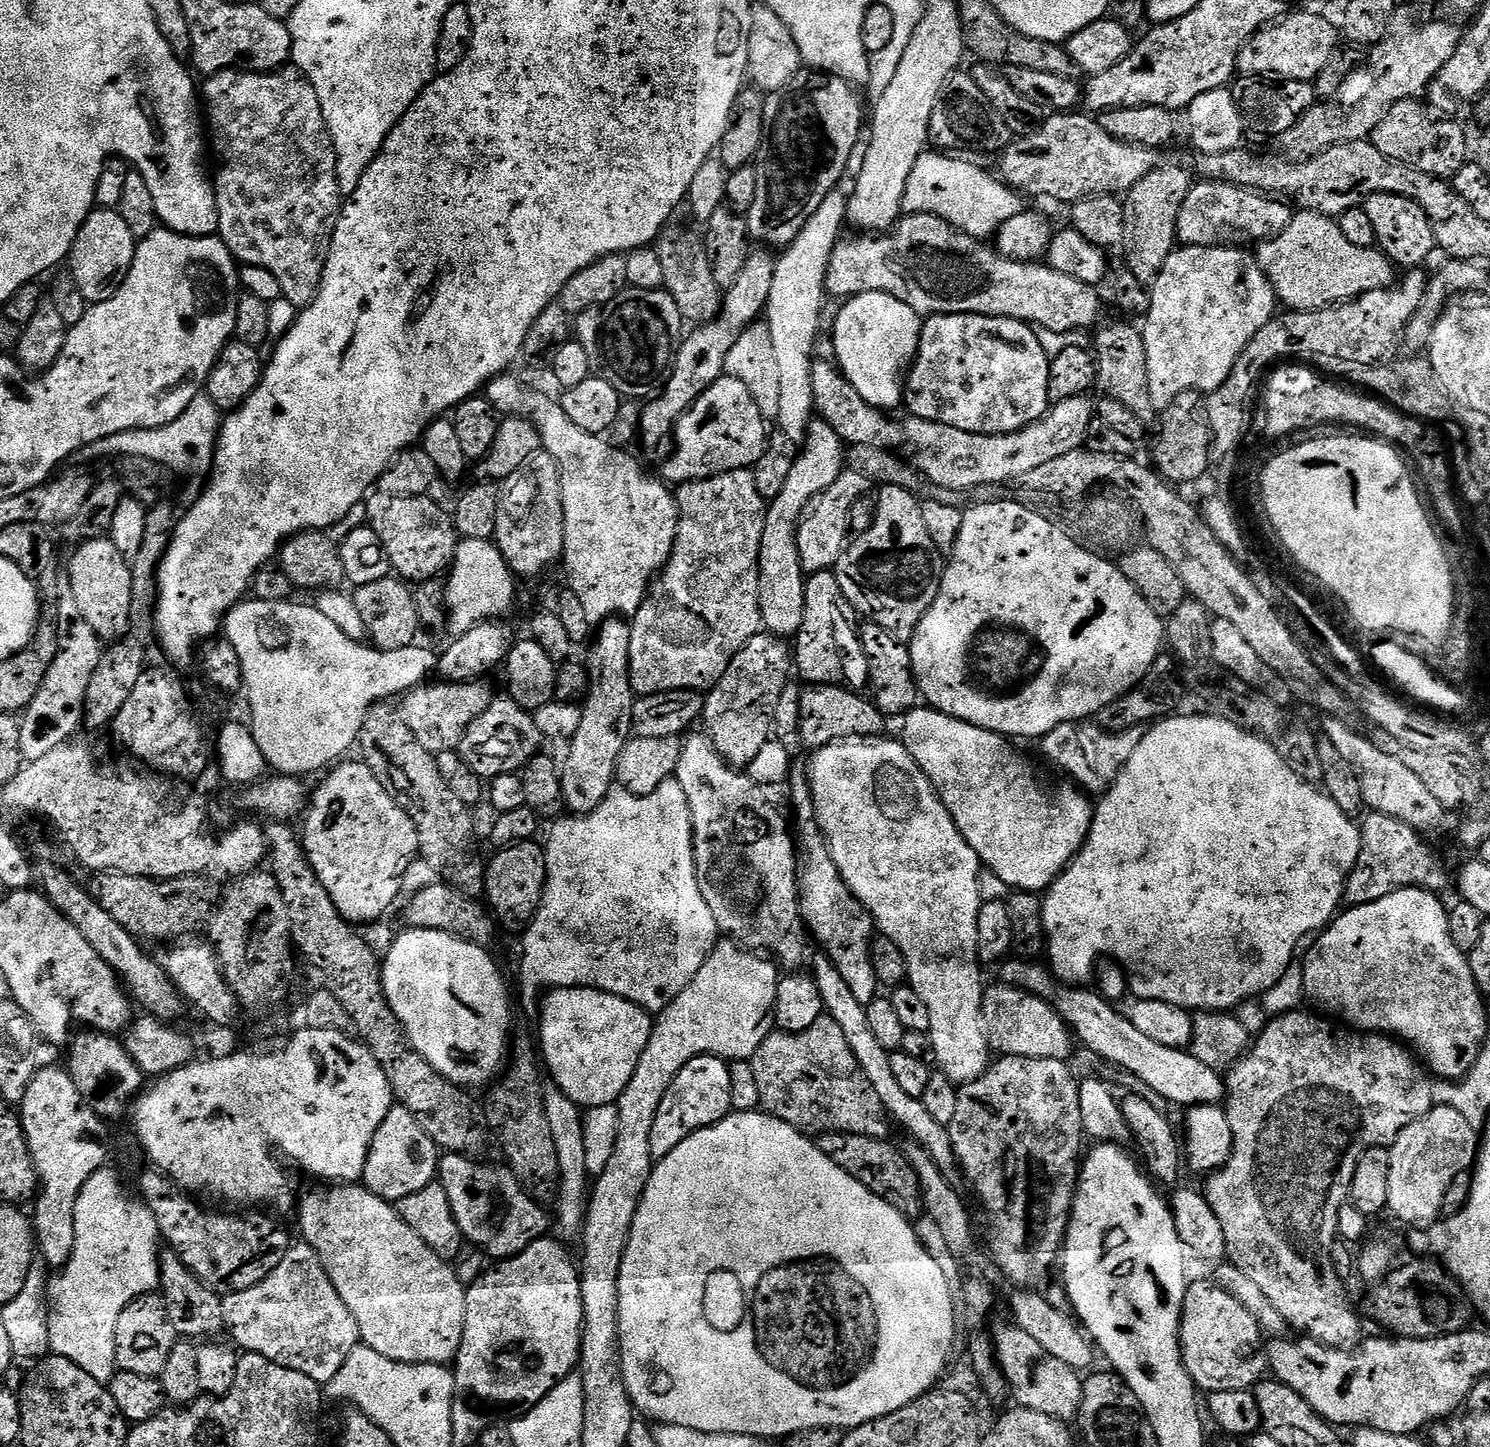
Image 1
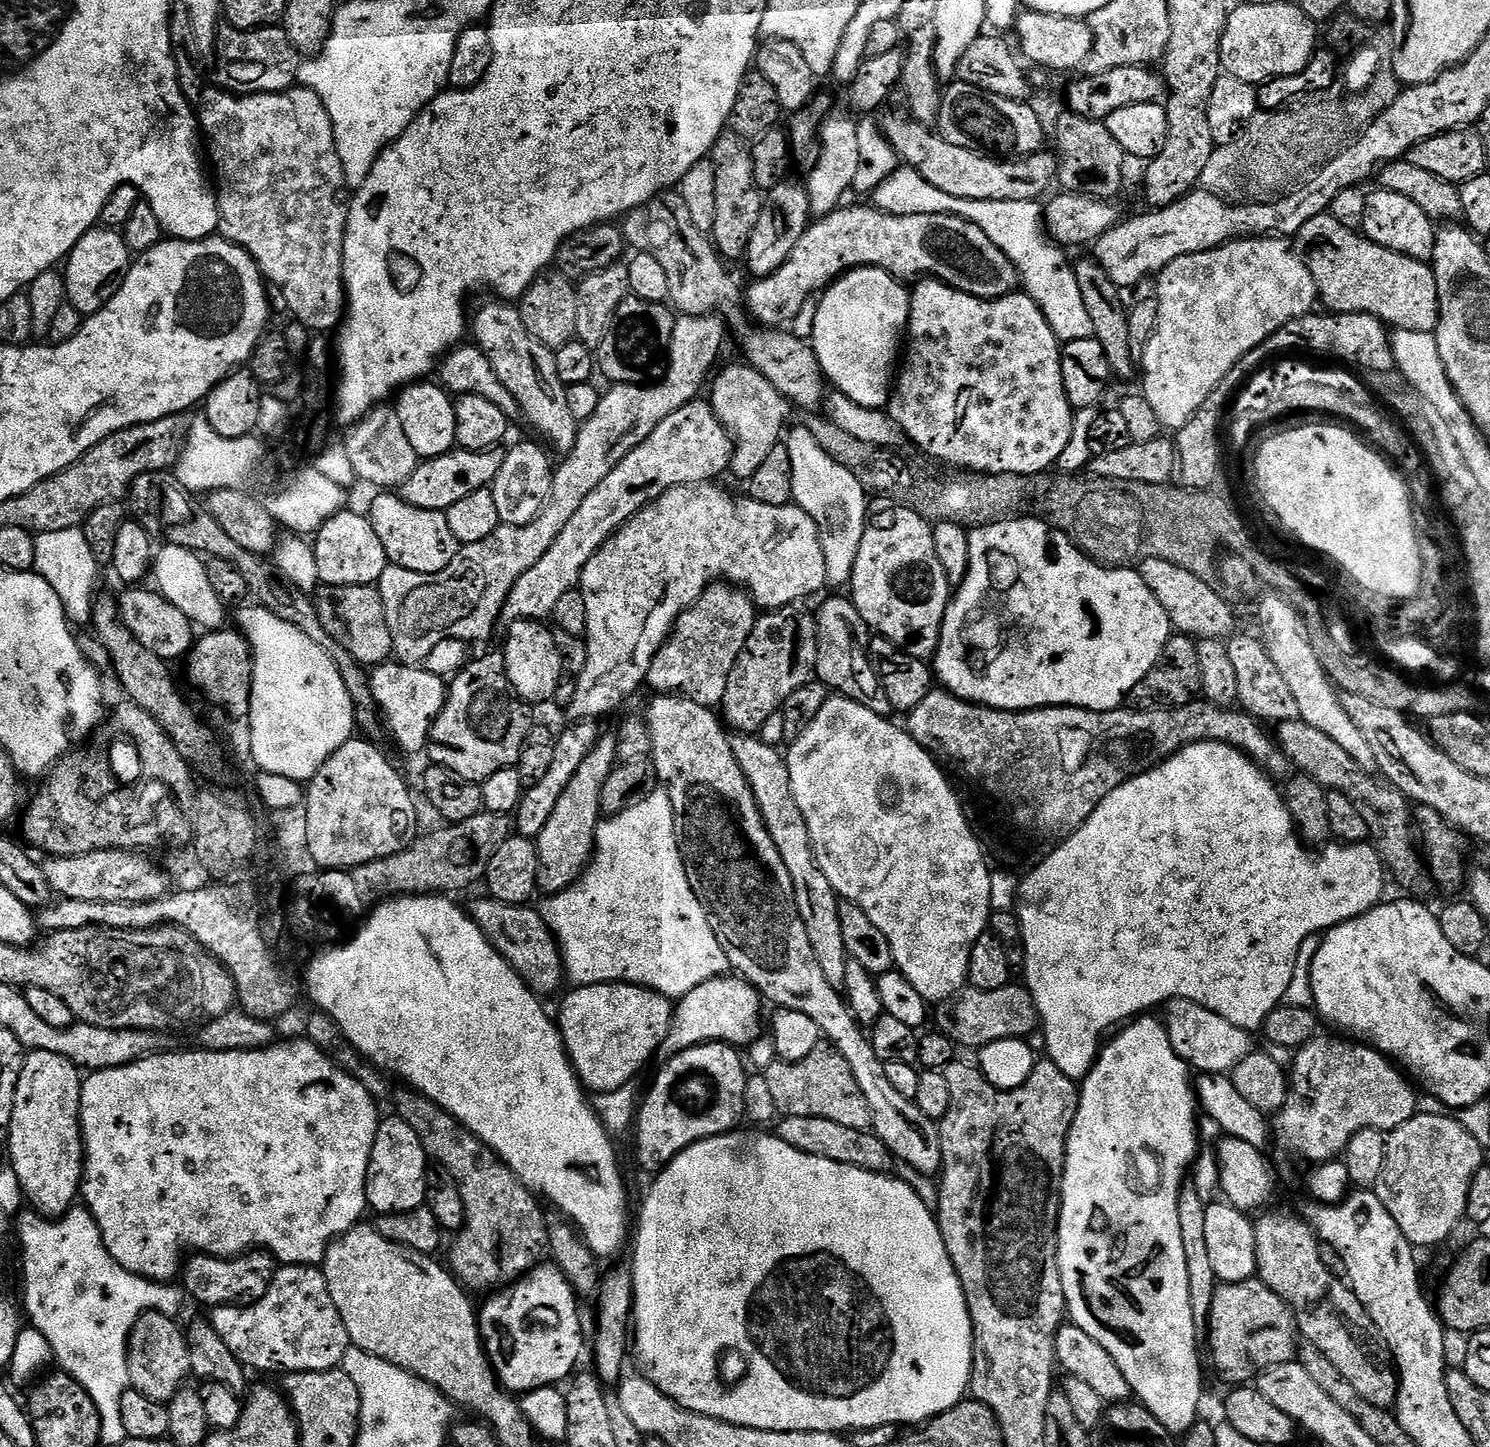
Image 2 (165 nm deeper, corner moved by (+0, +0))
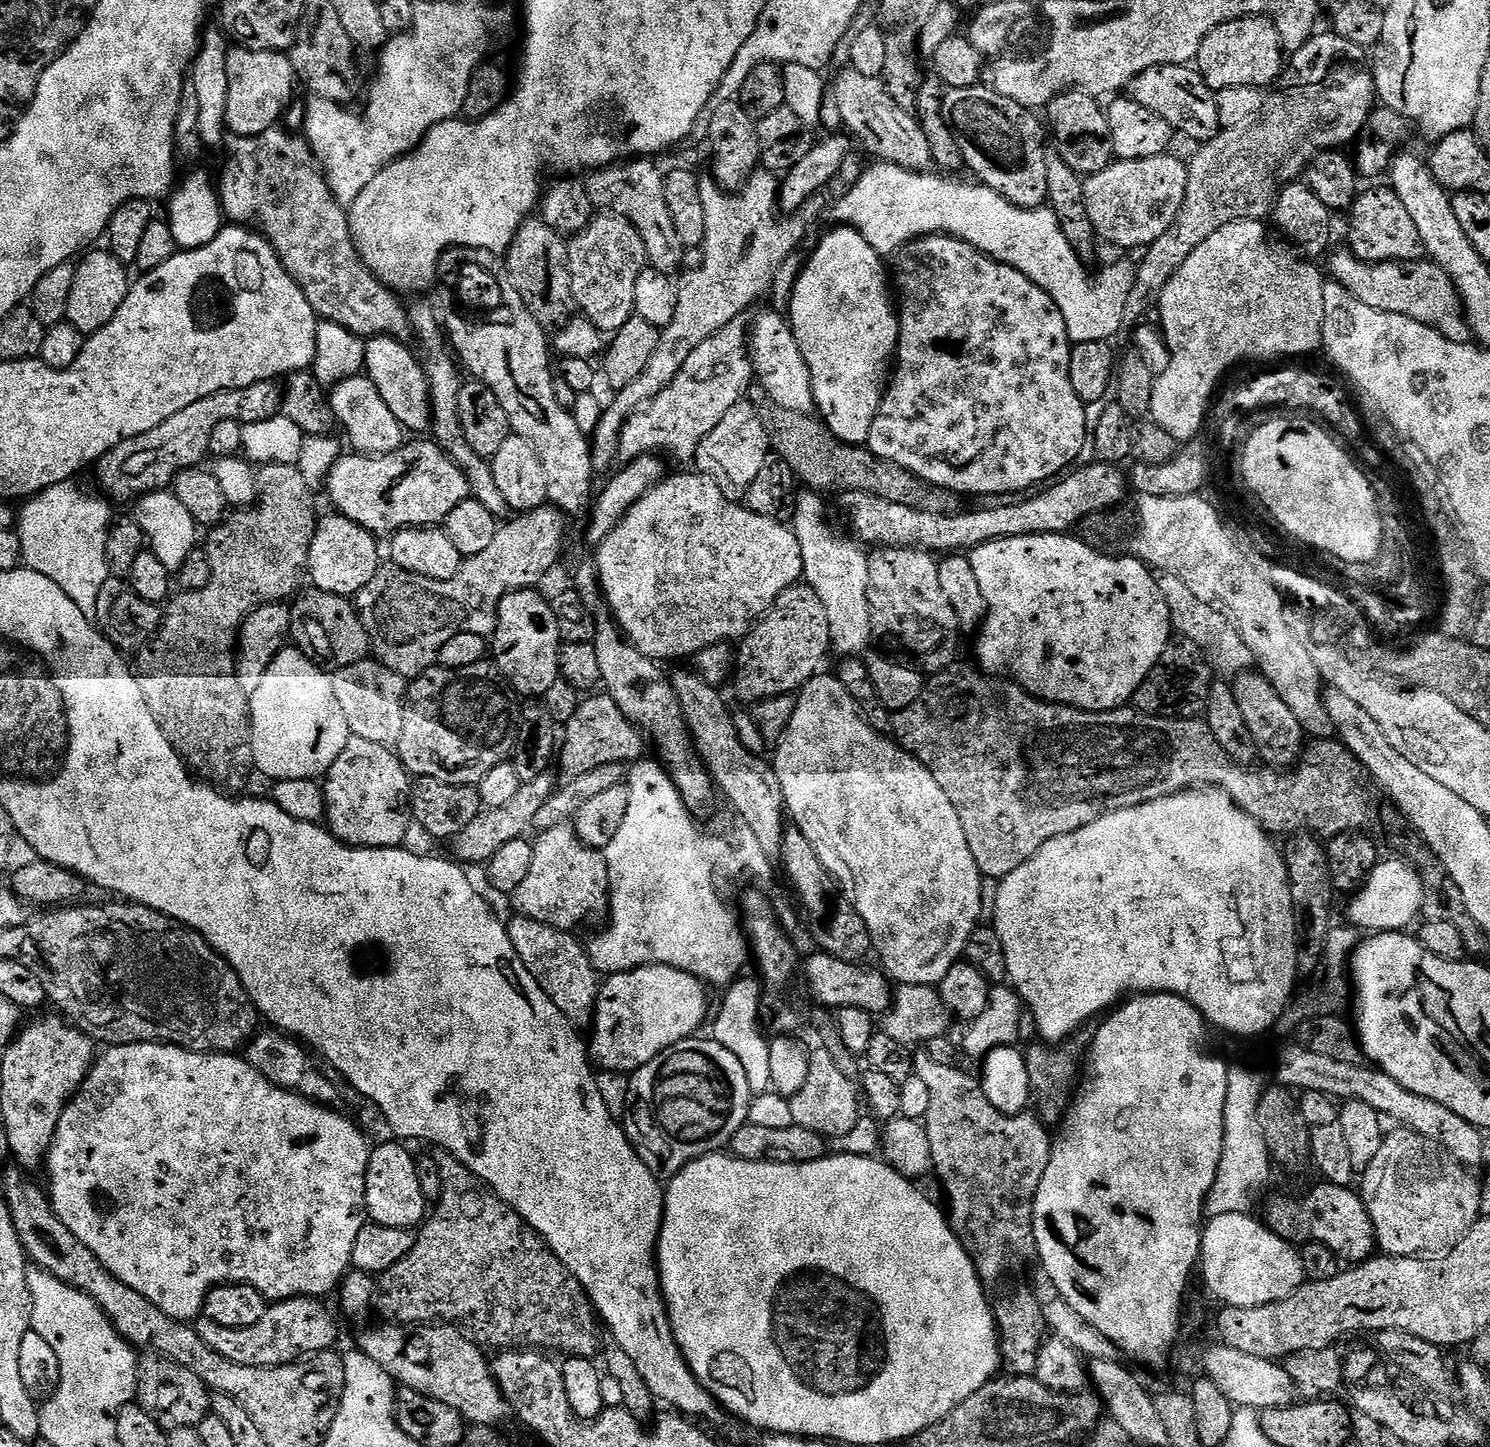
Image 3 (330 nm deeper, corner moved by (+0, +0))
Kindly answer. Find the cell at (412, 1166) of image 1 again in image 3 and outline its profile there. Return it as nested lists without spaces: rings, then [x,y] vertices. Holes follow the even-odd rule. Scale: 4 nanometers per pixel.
[[[403,1143],[380,1144],[371,1149],[366,1170],[366,1216],[371,1223],[382,1226],[398,1226],[399,1228],[415,1229],[423,1225],[426,1219],[426,1201],[422,1194],[422,1186],[418,1186],[418,1170],[416,1169],[416,1156],[408,1153]]]

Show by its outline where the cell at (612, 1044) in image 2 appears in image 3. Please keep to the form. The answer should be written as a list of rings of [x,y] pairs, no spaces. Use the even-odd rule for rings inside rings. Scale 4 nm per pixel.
[[[651,964],[629,972],[613,972],[601,983],[596,999],[596,1017],[592,1020],[590,1035],[590,1060],[597,1069],[606,1072],[631,1074],[650,1062],[662,1050],[674,1046],[680,1040],[697,1035],[700,1023],[708,1012],[708,996],[705,985],[697,976],[671,968],[665,964]]]

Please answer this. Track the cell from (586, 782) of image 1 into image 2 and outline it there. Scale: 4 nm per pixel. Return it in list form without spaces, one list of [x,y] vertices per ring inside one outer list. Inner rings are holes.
[[[601,735],[594,750],[590,750],[582,766],[578,766],[574,778],[570,778],[570,786],[566,786],[562,798],[558,800],[558,806],[554,806],[550,822],[546,822],[542,834],[535,837],[536,853],[540,856],[539,887],[543,891],[545,888],[545,893],[555,894],[575,884],[583,876],[588,861],[592,859],[592,853],[596,850],[596,827],[602,819],[602,786],[618,767],[617,743],[615,735]]]

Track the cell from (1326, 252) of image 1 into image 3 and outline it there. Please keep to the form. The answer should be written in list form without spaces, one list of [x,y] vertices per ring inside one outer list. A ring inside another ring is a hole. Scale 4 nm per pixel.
[[[1350,250],[1343,251],[1331,253],[1333,256],[1328,268],[1332,271],[1331,279],[1342,285],[1354,298],[1366,302],[1366,306],[1374,306],[1374,310],[1382,310],[1386,314],[1402,314],[1414,322],[1422,322],[1422,326],[1430,326],[1450,342],[1467,344],[1472,340],[1472,331],[1468,329],[1468,323],[1464,317],[1464,307],[1454,282],[1448,277],[1446,270],[1442,270],[1437,264],[1433,264],[1431,259],[1387,260],[1381,264],[1367,264],[1366,261],[1359,260]]]

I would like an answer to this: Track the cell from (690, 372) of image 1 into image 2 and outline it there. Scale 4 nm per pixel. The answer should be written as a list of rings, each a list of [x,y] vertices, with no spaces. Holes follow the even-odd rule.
[[[783,182],[766,192],[764,209],[758,214],[758,226],[754,226],[754,234],[750,234],[746,265],[753,273],[753,277],[769,276],[774,274],[790,258],[790,250],[798,246],[798,238],[807,230],[812,207],[808,197],[808,189],[803,183],[790,184]]]

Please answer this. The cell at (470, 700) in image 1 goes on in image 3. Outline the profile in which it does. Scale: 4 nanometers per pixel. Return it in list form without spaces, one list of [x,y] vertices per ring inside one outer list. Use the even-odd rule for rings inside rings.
[[[369,658],[354,666],[337,668],[331,673],[334,698],[346,714],[348,730],[352,736],[366,738],[366,742],[378,742],[389,746],[399,745],[402,738],[402,718],[404,717],[404,697],[406,680],[387,666]]]

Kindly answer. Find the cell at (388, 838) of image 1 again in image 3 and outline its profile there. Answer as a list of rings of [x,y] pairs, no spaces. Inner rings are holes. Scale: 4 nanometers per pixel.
[[[352,736],[346,742],[346,750],[338,754],[334,766],[330,766],[323,777],[322,787],[326,802],[326,824],[336,839],[350,848],[399,848],[405,843],[408,827],[414,824],[410,803],[410,773],[389,745],[366,742],[366,738]]]

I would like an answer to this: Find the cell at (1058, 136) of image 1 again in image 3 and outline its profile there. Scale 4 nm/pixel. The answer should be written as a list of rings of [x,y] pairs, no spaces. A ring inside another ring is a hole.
[[[850,66],[841,72],[844,73],[836,80],[834,99],[836,109],[840,111],[841,123],[845,129],[849,128],[847,131],[854,137],[855,143],[876,156],[872,158],[877,161],[911,172],[928,172],[933,167],[930,141],[926,134],[922,134],[922,126],[915,115],[890,98],[883,79],[866,78],[866,74],[858,74],[858,70]]]

